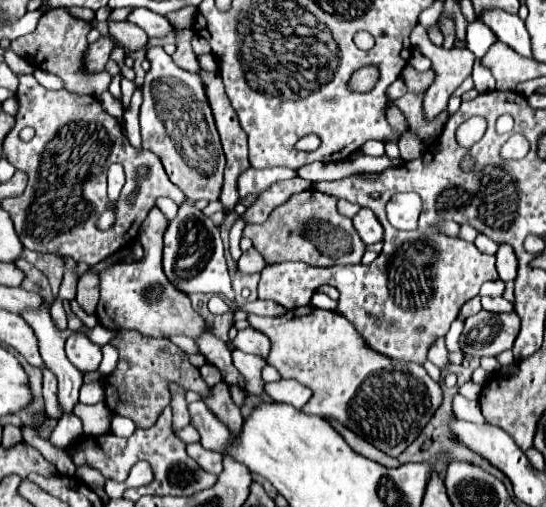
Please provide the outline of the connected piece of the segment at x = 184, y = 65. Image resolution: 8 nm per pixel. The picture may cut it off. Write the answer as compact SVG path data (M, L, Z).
M178 29L178 47L176 47L172 59L174 59L176 65L180 65L180 69L186 69L186 71L190 71L190 73L198 73L200 65L198 65L198 61L196 61L196 55L194 55L192 47L190 47L192 35L194 35L194 33L192 33L190 29L188 29L188 31L180 31L180 29Z

